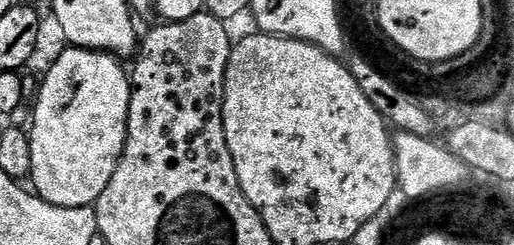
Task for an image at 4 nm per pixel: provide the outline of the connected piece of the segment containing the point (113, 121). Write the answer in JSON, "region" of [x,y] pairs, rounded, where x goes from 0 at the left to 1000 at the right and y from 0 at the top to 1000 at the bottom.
{"region":[[[130,188],[80,327],[54,518],[62,592],[56,743],[86,820],[119,845],[181,845],[218,739],[245,588],[253,424],[253,306],[237,257],[204,208]]]}

